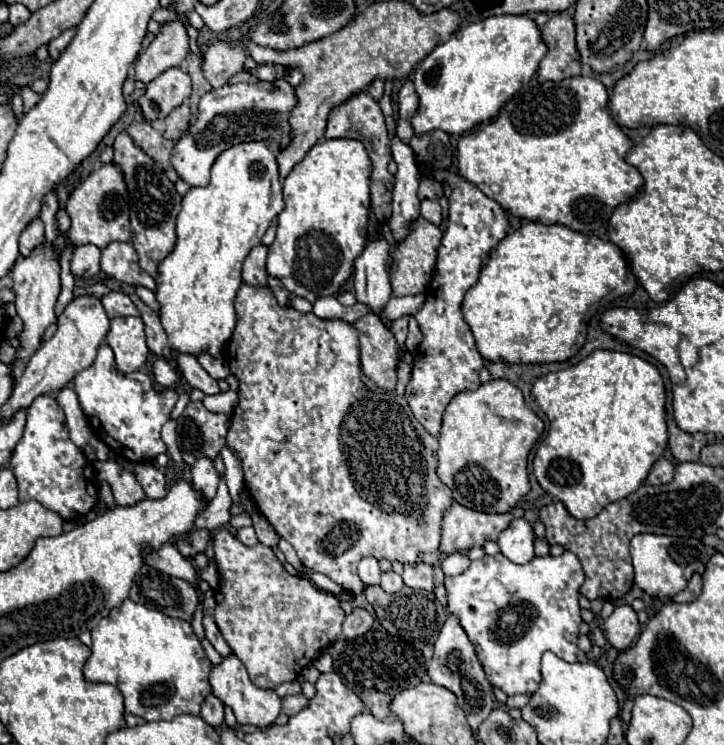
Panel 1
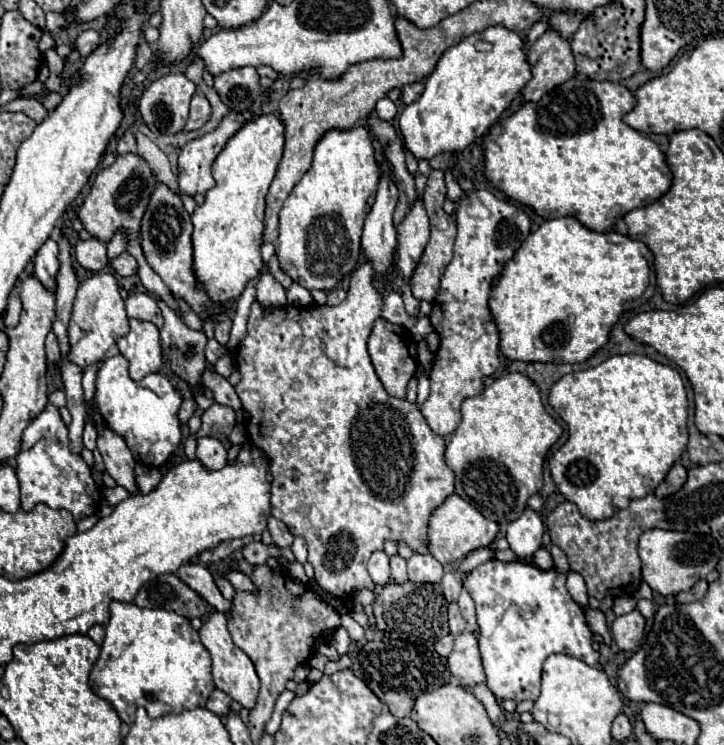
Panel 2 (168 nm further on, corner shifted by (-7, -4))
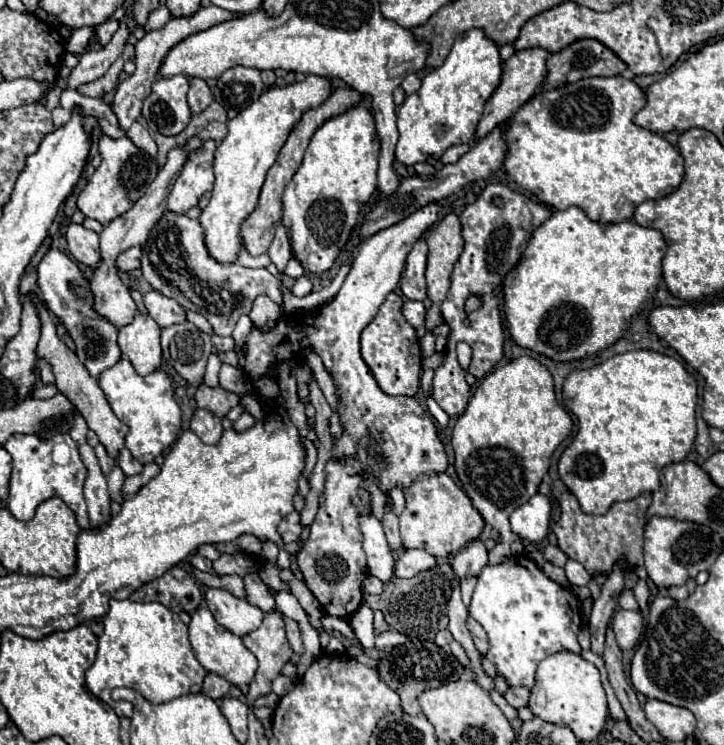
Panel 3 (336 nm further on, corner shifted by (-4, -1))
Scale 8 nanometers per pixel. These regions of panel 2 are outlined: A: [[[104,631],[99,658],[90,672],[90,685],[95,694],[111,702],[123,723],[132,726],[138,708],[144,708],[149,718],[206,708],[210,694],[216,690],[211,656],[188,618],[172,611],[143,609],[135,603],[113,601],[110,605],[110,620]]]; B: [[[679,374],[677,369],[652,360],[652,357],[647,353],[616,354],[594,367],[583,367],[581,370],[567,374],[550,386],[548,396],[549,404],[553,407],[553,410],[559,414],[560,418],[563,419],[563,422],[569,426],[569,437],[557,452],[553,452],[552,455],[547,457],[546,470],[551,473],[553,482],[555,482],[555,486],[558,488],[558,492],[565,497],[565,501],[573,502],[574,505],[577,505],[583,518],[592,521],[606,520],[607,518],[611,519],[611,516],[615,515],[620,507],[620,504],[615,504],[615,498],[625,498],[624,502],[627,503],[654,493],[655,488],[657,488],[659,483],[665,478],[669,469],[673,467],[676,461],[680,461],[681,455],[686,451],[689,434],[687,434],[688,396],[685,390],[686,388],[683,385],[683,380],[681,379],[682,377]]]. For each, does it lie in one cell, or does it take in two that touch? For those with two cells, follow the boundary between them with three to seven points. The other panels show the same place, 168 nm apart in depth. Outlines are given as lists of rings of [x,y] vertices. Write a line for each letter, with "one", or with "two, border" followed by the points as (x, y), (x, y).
A: one
B: one

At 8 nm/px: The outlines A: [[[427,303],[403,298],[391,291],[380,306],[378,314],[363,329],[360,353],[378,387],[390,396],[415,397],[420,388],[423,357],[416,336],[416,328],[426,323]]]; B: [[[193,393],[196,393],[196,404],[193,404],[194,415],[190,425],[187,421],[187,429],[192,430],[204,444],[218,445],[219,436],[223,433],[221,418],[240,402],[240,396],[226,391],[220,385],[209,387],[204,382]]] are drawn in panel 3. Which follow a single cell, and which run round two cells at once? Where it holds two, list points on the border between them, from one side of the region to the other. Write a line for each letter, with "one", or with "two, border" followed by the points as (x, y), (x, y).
A: two, border (404, 299), (401, 309), (403, 318), (415, 328)
B: two, border (194, 407), (209, 408), (220, 418)

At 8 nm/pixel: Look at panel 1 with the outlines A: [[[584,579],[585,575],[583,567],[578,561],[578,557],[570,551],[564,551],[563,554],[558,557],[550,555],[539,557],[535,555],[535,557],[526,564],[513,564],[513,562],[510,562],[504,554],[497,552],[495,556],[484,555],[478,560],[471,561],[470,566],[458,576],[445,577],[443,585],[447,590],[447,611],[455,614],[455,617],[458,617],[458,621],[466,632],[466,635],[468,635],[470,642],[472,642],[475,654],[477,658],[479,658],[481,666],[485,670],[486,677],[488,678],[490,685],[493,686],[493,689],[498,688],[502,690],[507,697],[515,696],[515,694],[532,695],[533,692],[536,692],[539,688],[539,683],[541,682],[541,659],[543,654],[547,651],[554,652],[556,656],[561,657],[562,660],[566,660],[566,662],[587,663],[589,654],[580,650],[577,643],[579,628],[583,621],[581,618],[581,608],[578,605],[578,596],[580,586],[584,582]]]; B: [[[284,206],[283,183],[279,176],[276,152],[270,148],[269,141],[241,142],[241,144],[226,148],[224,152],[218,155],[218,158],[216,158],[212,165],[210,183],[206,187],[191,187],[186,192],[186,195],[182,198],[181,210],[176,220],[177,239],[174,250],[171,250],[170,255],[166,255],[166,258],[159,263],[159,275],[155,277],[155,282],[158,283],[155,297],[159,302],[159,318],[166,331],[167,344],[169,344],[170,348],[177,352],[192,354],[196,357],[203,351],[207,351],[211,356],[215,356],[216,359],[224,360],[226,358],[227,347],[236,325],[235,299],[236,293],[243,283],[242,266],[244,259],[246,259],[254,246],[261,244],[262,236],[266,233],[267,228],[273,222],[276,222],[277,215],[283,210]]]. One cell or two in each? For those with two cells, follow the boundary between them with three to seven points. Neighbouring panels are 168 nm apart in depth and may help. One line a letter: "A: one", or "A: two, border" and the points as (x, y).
A: one
B: one

